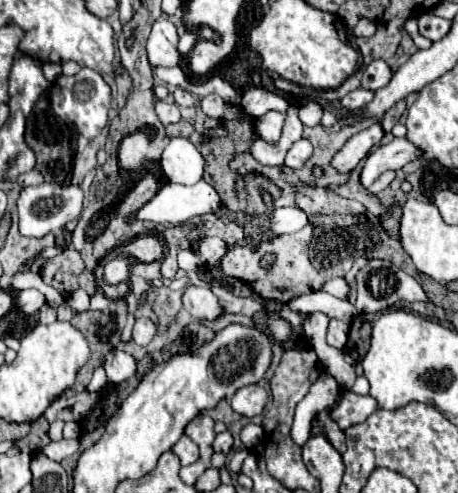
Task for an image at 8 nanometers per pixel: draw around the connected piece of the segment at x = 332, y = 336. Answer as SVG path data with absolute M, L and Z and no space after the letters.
M331 319L329 329L327 329L327 343L331 347L345 347L349 335L349 325L345 325L339 319Z

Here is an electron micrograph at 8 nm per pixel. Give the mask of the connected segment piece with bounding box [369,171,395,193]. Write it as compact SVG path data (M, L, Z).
M387 171L387 173L383 173L383 175L369 187L369 191L371 191L371 193L379 193L379 191L383 191L393 179L395 179L395 171Z

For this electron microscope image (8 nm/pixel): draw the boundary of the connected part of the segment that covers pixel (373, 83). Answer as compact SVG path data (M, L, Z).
M381 59L377 61L371 61L365 71L363 71L363 79L361 79L361 87L363 89L369 89L369 91L377 91L381 87L385 87L389 81L391 81L393 73L389 69L389 65Z

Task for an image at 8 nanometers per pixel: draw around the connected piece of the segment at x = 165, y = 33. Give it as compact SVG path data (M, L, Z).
M161 17L155 21L151 35L147 39L147 57L153 67L177 67L181 61L181 53L177 51L177 29L167 19Z

